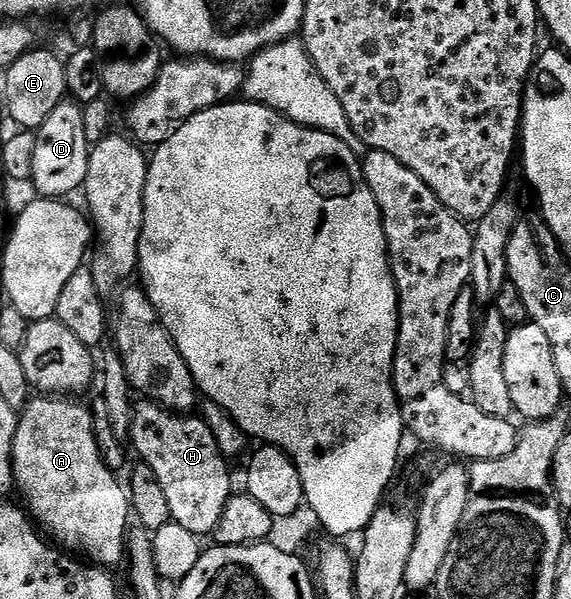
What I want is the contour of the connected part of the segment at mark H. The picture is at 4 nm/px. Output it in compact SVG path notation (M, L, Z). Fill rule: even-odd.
M139 401L134 404L129 443L146 463L153 476L159 475L157 486L165 489L169 500L171 522L189 529L200 537L210 536L225 513L225 505L233 494L231 471L227 468L225 452L217 447L213 432L203 418L191 413L166 410L158 403Z

